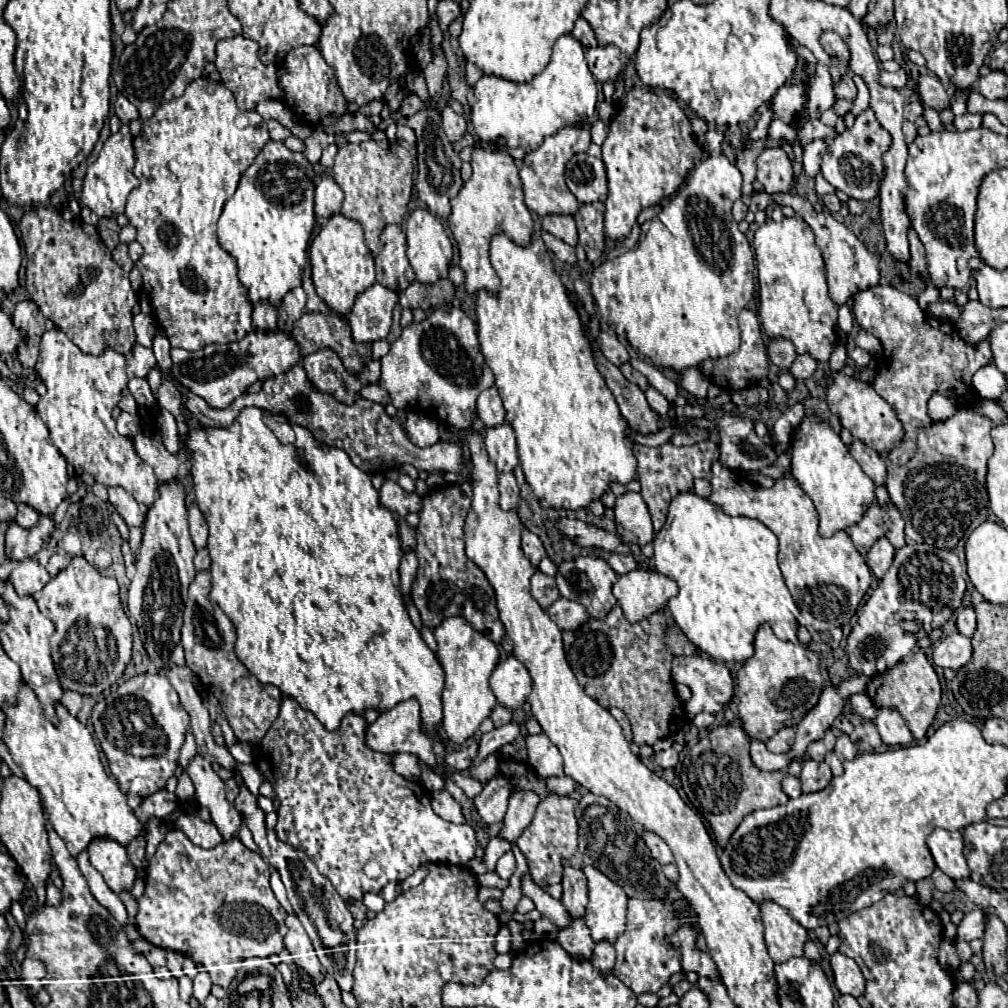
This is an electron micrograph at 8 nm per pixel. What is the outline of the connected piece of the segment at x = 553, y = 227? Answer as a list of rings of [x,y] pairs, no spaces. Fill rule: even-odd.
[[[547,215],[543,217],[543,231],[551,233],[553,237],[565,241],[571,247],[577,247],[577,229],[573,217],[563,215]]]

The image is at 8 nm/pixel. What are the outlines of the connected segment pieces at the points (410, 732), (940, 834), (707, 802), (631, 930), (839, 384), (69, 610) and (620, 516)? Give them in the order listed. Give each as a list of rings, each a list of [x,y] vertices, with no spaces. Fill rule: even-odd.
[[[415,699],[397,703],[391,711],[381,713],[373,725],[367,727],[367,747],[379,753],[411,753],[417,755],[427,767],[437,771],[439,761],[429,745],[429,737],[421,731],[421,717],[419,717],[419,703]]]
[[[935,829],[927,845],[931,849],[931,855],[937,863],[937,867],[949,875],[951,879],[965,879],[969,877],[969,867],[963,855],[965,839],[963,839],[963,829],[959,831],[947,831],[947,829]]]
[[[725,725],[729,729],[715,729],[715,735],[701,739],[687,757],[687,763],[683,767],[683,791],[687,793],[691,805],[709,821],[715,841],[725,847],[729,837],[733,835],[733,831],[737,829],[737,825],[741,823],[741,819],[747,813],[753,813],[757,809],[769,809],[781,803],[787,803],[789,797],[783,793],[781,789],[781,779],[783,773],[781,771],[773,771],[773,773],[765,773],[761,769],[757,769],[751,763],[749,757],[749,735],[745,733],[743,727],[739,725]],[[719,747],[727,747],[727,753],[719,753],[715,749]],[[721,759],[727,759],[727,763],[723,765]],[[727,769],[727,781],[723,779],[723,773]]]
[[[629,899],[627,903],[627,929],[617,937],[617,961],[613,973],[635,995],[657,993],[671,975],[681,971],[681,951],[669,945],[667,937],[681,927],[681,913],[665,903],[665,899]]]
[[[839,371],[831,385],[827,387],[827,405],[831,409],[833,415],[839,417],[841,425],[845,429],[851,431],[853,437],[861,439],[867,447],[875,449],[877,453],[881,451],[891,451],[901,439],[903,439],[903,427],[899,423],[899,419],[895,417],[895,411],[889,407],[889,403],[885,403],[885,399],[881,399],[873,387],[869,383],[863,383],[857,377],[845,375],[843,371]]]
[[[77,555],[67,569],[43,587],[37,605],[55,625],[51,657],[63,689],[81,695],[99,695],[103,693],[105,679],[113,675],[115,667],[119,667],[121,677],[121,669],[125,671],[125,665],[131,659],[133,631],[119,599],[119,585],[113,577],[101,575],[83,555]]]
[[[627,491],[627,493],[619,495],[613,511],[615,511],[617,531],[625,543],[645,545],[645,543],[653,541],[653,527],[651,527],[649,509],[639,493]]]

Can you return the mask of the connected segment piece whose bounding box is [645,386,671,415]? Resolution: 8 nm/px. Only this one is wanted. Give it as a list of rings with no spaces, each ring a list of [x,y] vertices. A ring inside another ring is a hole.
[[[651,386],[646,392],[646,399],[652,410],[660,415],[665,415],[670,409],[670,402],[654,387]]]

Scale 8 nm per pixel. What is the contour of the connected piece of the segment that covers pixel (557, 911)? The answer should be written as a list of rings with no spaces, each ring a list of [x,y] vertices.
[[[525,873],[525,875],[521,877],[521,891],[523,891],[523,895],[527,895],[527,897],[535,903],[537,911],[539,911],[543,917],[551,919],[557,927],[569,925],[569,913],[567,913],[567,909],[563,907],[563,903],[557,901],[557,899],[553,899],[551,895],[547,895],[541,887],[537,887],[537,883],[533,883],[533,879],[531,879],[529,873]]]

